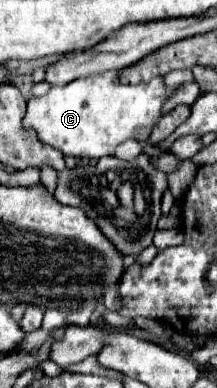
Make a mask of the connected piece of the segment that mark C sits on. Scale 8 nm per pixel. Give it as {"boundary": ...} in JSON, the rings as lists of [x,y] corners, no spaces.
{"boundary":[[[100,73],[76,79],[64,87],[52,87],[42,97],[28,101],[24,115],[24,129],[36,131],[36,137],[60,149],[64,155],[82,159],[100,159],[114,153],[114,149],[134,137],[134,131],[146,125],[158,125],[162,117],[162,105],[170,99],[166,95],[164,79],[154,77],[148,83],[122,85],[112,79],[116,73]]]}

